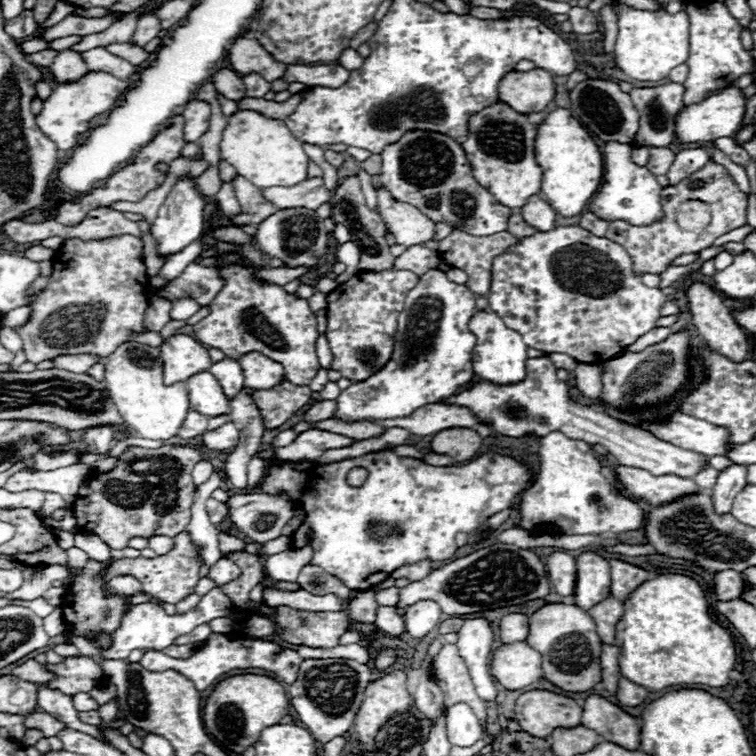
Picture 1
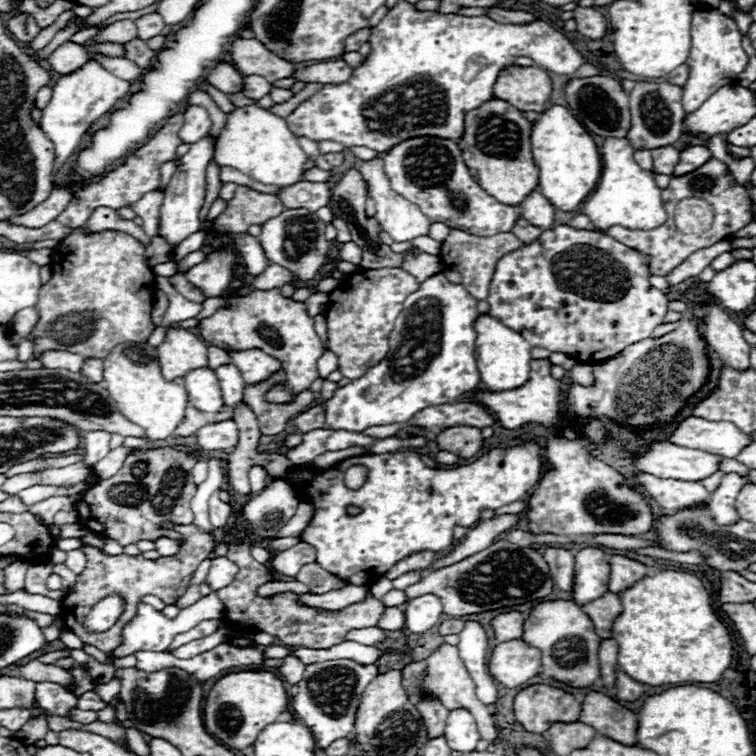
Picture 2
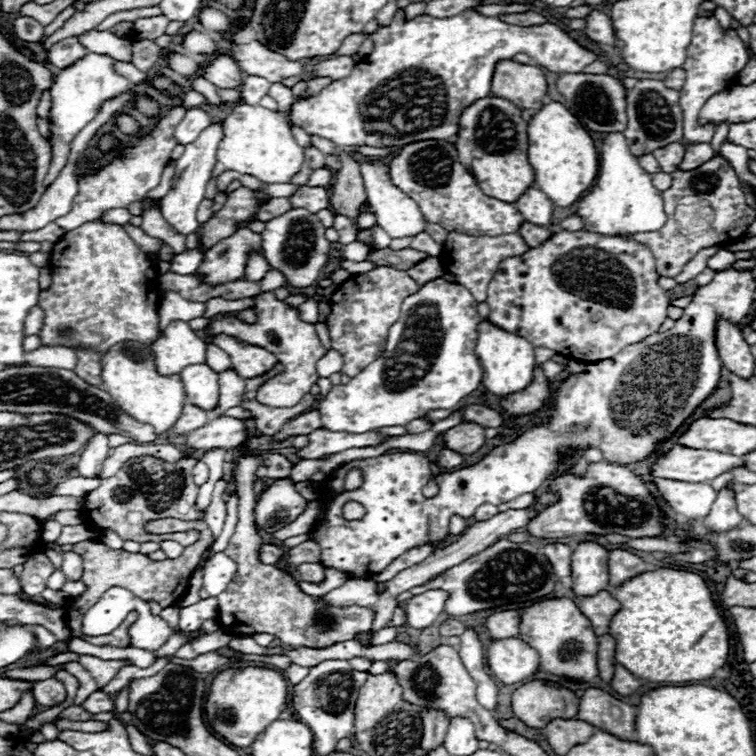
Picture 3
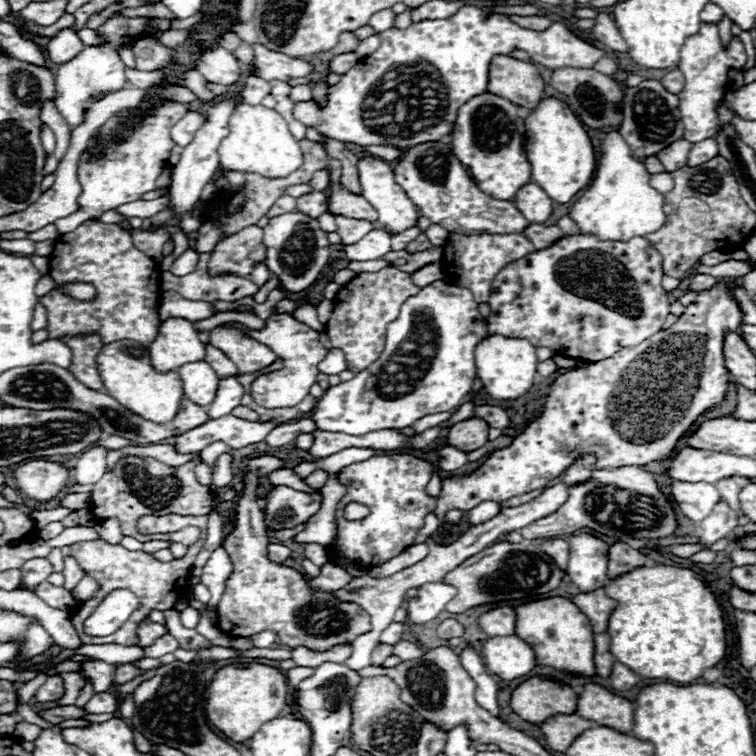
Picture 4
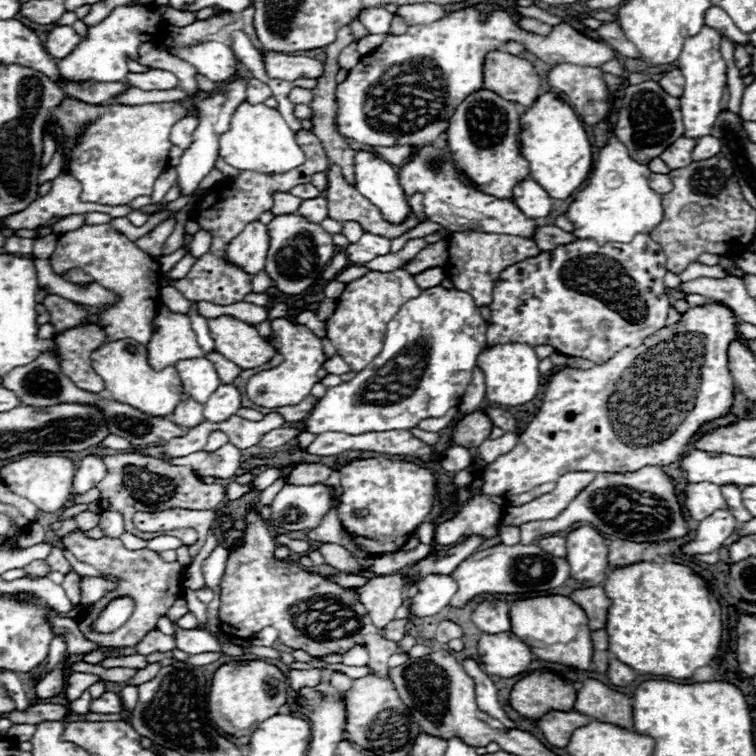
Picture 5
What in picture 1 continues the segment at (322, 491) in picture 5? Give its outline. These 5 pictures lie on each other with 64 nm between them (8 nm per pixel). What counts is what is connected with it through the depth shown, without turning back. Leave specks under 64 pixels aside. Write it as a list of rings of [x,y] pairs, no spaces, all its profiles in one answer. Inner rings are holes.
[[[256,492],[256,494],[236,494],[226,504],[228,504],[228,516],[230,516],[232,524],[238,530],[242,530],[244,534],[248,534],[254,542],[260,542],[260,544],[282,536],[282,528],[294,516],[294,502],[286,494],[276,494],[276,496],[260,494],[260,492]]]

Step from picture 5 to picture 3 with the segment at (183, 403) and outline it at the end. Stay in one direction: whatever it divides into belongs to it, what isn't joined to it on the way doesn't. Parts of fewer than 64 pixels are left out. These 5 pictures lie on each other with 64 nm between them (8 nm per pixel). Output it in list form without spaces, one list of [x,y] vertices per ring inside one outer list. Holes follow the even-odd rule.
[[[184,404],[182,408],[182,416],[176,420],[174,424],[174,434],[188,434],[200,426],[204,426],[210,420],[210,414],[204,412],[202,408],[196,408],[192,404]]]

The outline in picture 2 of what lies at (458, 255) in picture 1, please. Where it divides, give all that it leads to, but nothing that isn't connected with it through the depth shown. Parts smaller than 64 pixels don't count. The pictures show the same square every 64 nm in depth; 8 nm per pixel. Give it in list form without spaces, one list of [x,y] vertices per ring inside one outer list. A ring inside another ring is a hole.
[[[450,230],[448,238],[442,242],[442,248],[440,248],[440,258],[444,262],[446,268],[450,270],[456,270],[462,274],[462,286],[476,298],[476,300],[486,300],[488,296],[488,286],[490,286],[490,280],[492,280],[492,274],[496,270],[496,262],[522,248],[524,244],[520,240],[516,240],[516,236],[512,232],[504,232],[504,236],[468,236],[466,232],[456,232],[456,230]]]

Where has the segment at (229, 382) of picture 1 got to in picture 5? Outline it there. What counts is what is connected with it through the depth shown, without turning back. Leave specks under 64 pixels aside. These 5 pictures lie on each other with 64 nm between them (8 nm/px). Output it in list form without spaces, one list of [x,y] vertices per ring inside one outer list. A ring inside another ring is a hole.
[[[222,384],[204,404],[204,418],[208,422],[224,422],[240,408],[240,392],[234,384]]]

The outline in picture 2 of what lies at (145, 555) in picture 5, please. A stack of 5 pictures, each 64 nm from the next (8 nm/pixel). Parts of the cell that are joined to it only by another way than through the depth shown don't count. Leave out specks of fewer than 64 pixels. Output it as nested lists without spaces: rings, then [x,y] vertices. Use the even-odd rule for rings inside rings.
[[[186,524],[182,526],[186,528],[184,536],[188,544],[182,544],[182,552],[178,552],[172,558],[160,558],[160,560],[148,560],[142,554],[138,556],[128,556],[128,554],[118,554],[118,556],[110,556],[106,552],[100,552],[94,546],[80,546],[80,550],[86,554],[86,568],[84,572],[76,578],[76,592],[66,594],[62,600],[62,620],[66,630],[72,630],[78,638],[82,638],[86,644],[92,644],[96,648],[100,648],[102,652],[110,652],[114,648],[120,646],[122,642],[122,628],[126,626],[126,622],[130,622],[136,616],[136,604],[140,602],[142,596],[158,596],[164,604],[176,604],[176,600],[186,592],[190,578],[196,570],[196,566],[208,558],[208,554],[212,552],[210,546],[210,536],[204,534],[202,530],[198,530],[194,524]],[[110,592],[122,592],[126,598],[126,610],[120,616],[120,620],[108,630],[108,632],[100,632],[100,634],[88,634],[82,626],[84,618],[88,616],[88,612],[92,610],[92,606],[96,602],[100,602],[104,596],[108,596]]]

